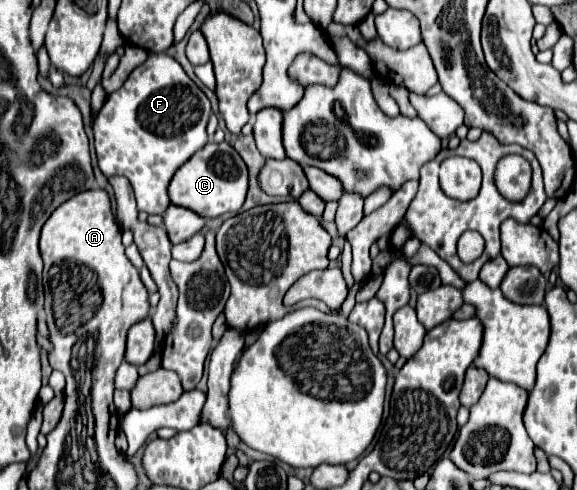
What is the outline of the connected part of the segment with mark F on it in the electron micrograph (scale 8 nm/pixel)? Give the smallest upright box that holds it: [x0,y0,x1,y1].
[93,54,211,214]

